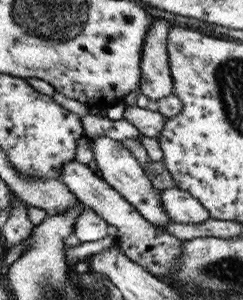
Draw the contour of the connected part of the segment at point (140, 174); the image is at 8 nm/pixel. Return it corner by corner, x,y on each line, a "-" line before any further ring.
97,136
90,138
90,148
92,160
95,161
98,169
97,174
107,185
122,195
123,199
132,205
145,221
159,227
173,222
166,216
160,204
160,190
152,187
140,163
121,145
121,142
110,137

